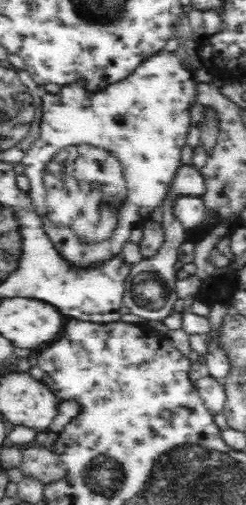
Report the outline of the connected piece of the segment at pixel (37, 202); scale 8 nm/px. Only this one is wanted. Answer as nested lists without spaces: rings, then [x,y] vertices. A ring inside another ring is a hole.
[[[164,48],[158,50],[158,52],[154,52],[152,56],[143,59],[128,78],[124,78],[124,80],[120,80],[116,84],[110,84],[110,86],[106,86],[100,92],[86,94],[86,92],[82,92],[82,88],[76,88],[76,84],[70,84],[70,86],[64,86],[60,90],[60,94],[44,94],[44,98],[42,98],[44,100],[44,114],[42,114],[42,124],[40,124],[42,134],[32,144],[32,148],[26,152],[26,156],[22,160],[22,164],[24,164],[24,170],[22,172],[30,180],[28,196],[32,200],[32,206],[38,212],[38,216],[44,218],[42,220],[44,232],[48,234],[48,238],[54,244],[54,248],[60,252],[60,256],[64,260],[72,262],[78,268],[88,268],[88,266],[96,266],[96,264],[99,266],[100,262],[120,255],[122,247],[128,242],[128,238],[130,238],[130,230],[134,228],[134,224],[138,224],[138,222],[145,223],[150,220],[150,213],[156,206],[160,206],[163,203],[163,200],[167,197],[171,189],[171,184],[177,175],[178,169],[183,165],[180,161],[180,158],[182,158],[180,154],[182,154],[182,148],[187,146],[186,138],[188,138],[188,132],[192,126],[191,108],[193,104],[198,103],[196,102],[197,82],[193,78],[193,75],[194,73],[192,71],[183,67],[179,56],[176,56],[174,52],[168,52]],[[80,142],[110,150],[122,162],[124,178],[128,182],[127,197],[119,210],[117,227],[107,240],[100,241],[98,244],[80,244],[74,236],[66,234],[66,232],[72,232],[70,228],[54,226],[46,218],[42,170],[46,168],[46,164],[52,160],[52,156],[60,148],[66,148],[70,144],[80,144]]]

